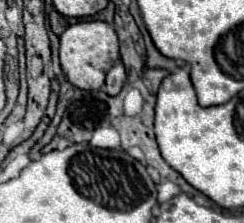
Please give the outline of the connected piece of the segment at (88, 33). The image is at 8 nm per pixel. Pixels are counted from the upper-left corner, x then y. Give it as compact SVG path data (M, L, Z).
M78 22L66 28L60 36L60 66L68 82L80 90L100 90L104 86L106 72L114 66L116 60L120 60L118 36L114 28L106 22Z

